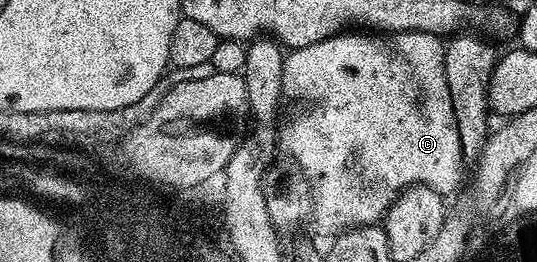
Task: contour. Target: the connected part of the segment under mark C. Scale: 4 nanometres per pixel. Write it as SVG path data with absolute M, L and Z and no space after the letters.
M407 31L406 33L396 34L392 38L393 45L389 41L380 41L380 36L369 35L373 37L345 37L346 35L334 35L323 39L319 43L311 43L302 49L295 49L285 53L285 62L283 63L283 77L281 83L282 94L286 98L289 97L302 97L305 101L310 101L313 106L310 109L302 111L298 117L293 117L289 121L289 126L284 130L283 128L279 133L279 145L282 150L286 149L289 152L287 155L288 160L296 164L302 169L302 173L309 173L309 185L313 185L313 205L317 205L317 213L313 213L313 217L317 217L317 221L321 221L321 229L336 229L338 233L342 232L343 227L360 227L363 225L376 225L384 218L385 212L389 210L389 203L401 192L402 189L407 188L409 185L426 185L431 187L439 194L448 195L457 189L457 184L461 181L461 161L463 162L463 154L461 152L461 144L459 143L459 131L457 124L453 121L453 104L451 103L451 91L447 91L447 75L445 74L445 41L442 40L438 34L428 33L427 31Z

